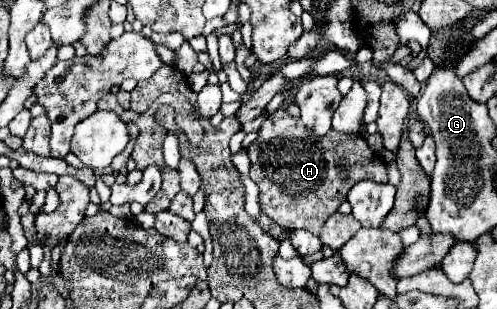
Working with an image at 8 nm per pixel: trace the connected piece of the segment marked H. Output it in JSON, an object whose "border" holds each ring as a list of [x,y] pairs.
{"border":[[[283,107],[271,113],[271,125],[261,125],[257,141],[247,147],[247,155],[251,161],[251,179],[259,187],[261,209],[285,231],[307,229],[313,235],[319,235],[323,223],[339,209],[339,205],[347,199],[347,193],[355,183],[363,179],[369,179],[375,183],[387,183],[385,163],[367,145],[367,141],[361,135],[329,131],[323,137],[313,137],[301,125],[301,119],[287,115]]]}

